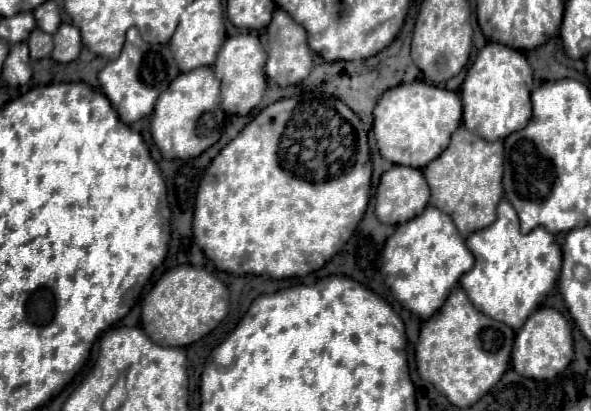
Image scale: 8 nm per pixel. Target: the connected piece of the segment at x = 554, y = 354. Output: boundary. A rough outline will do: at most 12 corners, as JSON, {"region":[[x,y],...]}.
{"region":[[533,312],[511,360],[525,378],[551,380],[573,360],[565,316]]}

